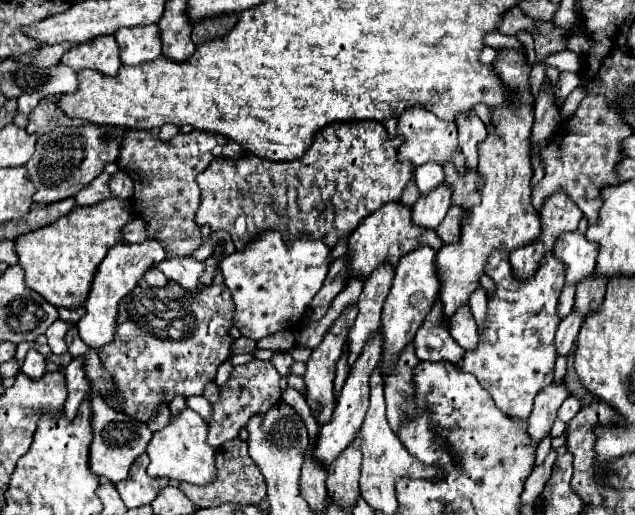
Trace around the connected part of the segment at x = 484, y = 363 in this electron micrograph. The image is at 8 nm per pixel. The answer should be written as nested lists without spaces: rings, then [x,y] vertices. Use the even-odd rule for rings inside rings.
[[[492,253],[486,275],[490,275],[496,283],[496,293],[488,299],[488,327],[478,347],[474,351],[466,351],[458,369],[472,373],[478,383],[488,389],[496,407],[504,415],[516,421],[526,421],[532,413],[536,395],[552,383],[554,375],[556,349],[552,345],[552,337],[560,321],[556,317],[556,305],[564,289],[564,265],[548,253],[534,277],[520,283],[510,273],[508,253]]]

